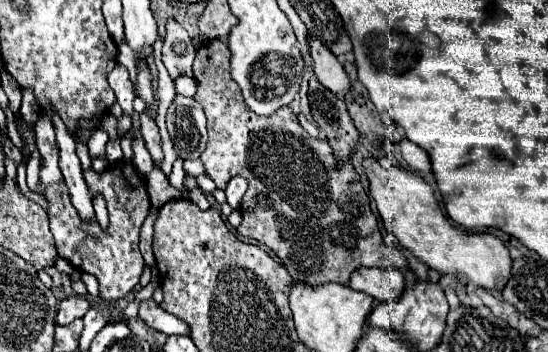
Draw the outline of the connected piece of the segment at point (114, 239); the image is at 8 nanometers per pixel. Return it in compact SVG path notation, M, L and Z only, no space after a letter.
M118 161L106 167L104 173L96 173L94 169L84 169L86 185L90 189L92 199L102 195L106 199L108 209L108 229L102 229L98 221L82 221L70 203L70 195L66 193L64 181L58 185L42 185L38 183L36 193L44 195L48 201L50 215L50 231L56 239L58 255L70 261L78 271L90 273L98 279L100 297L104 301L116 301L126 297L140 281L144 271L144 259L138 251L138 235L144 219L150 213L150 197L146 191L146 179L136 171L132 161Z

